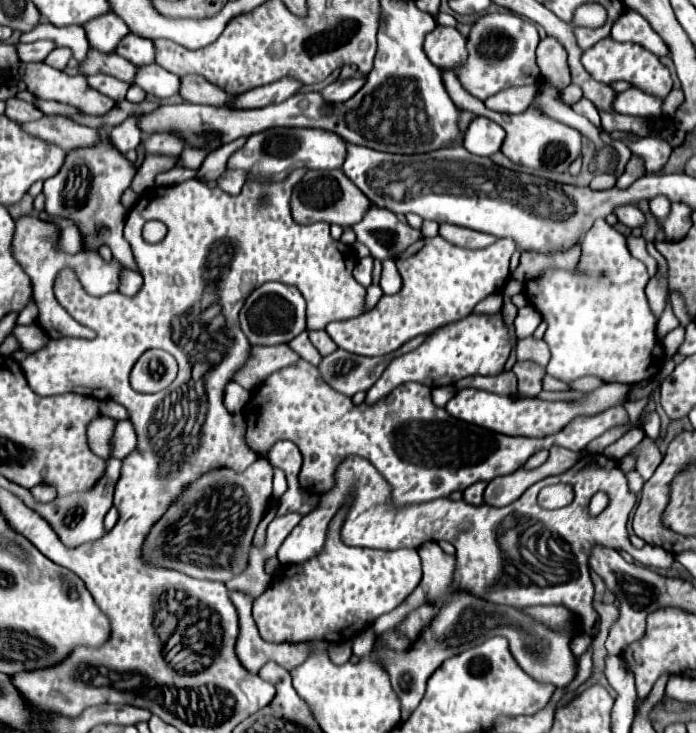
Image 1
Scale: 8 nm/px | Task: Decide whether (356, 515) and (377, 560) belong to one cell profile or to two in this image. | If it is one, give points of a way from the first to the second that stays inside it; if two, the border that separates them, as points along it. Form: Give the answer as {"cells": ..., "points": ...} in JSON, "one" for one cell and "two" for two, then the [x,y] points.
{"cells":"two","points":[[316,557],[324,549],[331,521],[342,509],[345,509],[346,512],[341,530],[342,542],[345,545],[389,551],[400,548],[418,549]]}

